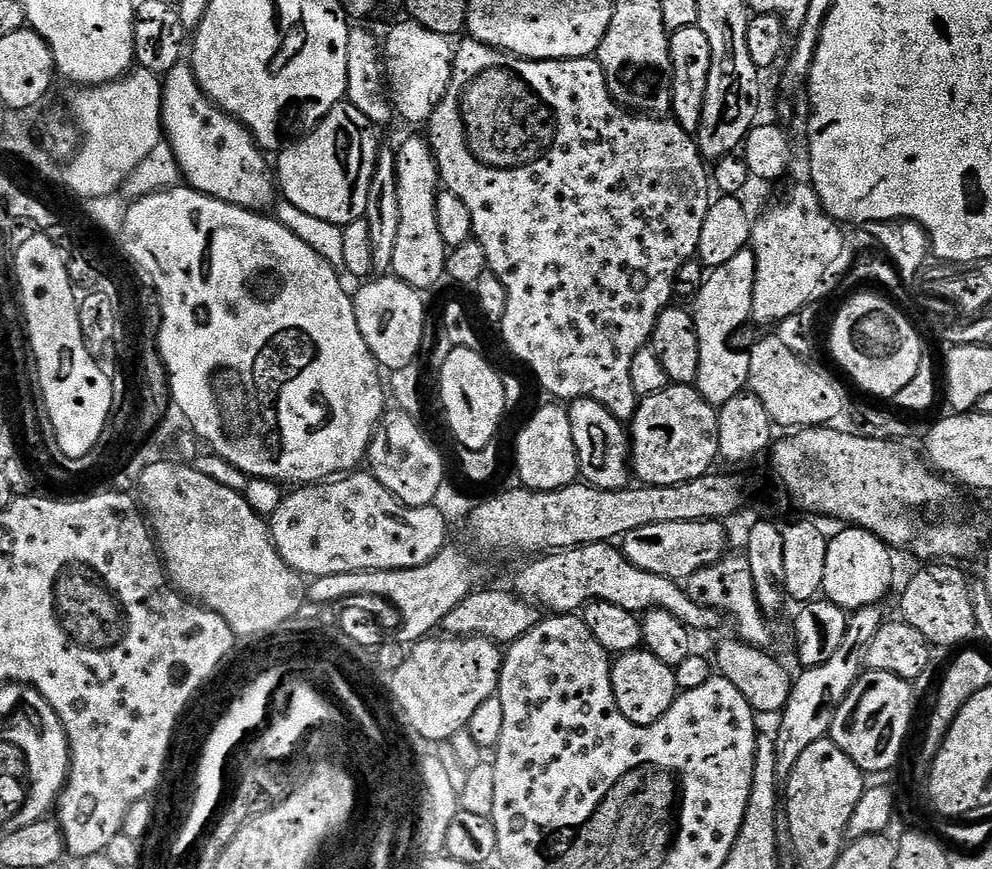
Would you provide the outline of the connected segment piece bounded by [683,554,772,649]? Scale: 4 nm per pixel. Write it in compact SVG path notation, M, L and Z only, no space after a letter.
M725 555L724 559L719 560L711 568L695 572L683 585L683 590L694 602L698 602L698 606L712 608L727 619L729 616L733 626L736 627L735 635L744 643L767 649L768 643L772 640L772 628L768 625L771 623L769 617L765 616L758 606L758 598L754 594L754 578L750 578L747 555L732 555Z

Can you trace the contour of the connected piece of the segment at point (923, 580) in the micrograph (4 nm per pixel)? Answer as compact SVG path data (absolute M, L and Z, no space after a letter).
M932 562L921 572L916 572L908 580L908 585L904 588L904 593L900 596L900 612L904 623L914 626L914 630L918 630L918 634L922 634L922 638L926 638L929 645L940 648L952 648L964 646L968 639L976 636L976 623L974 622L974 602L972 601L973 585L968 584L968 580L964 577L963 567L957 566L952 562Z

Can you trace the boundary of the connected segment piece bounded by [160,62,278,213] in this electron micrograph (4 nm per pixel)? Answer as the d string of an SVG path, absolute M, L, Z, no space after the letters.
M181 62L175 64L163 77L164 93L162 94L162 125L166 143L174 150L178 158L181 177L186 181L187 187L195 192L201 192L207 196L218 198L227 204L233 204L239 208L248 208L251 212L263 213L271 209L278 200L278 184L274 179L273 169L264 159L262 151L256 139L252 137L248 127L234 119L229 112L223 112L221 108L213 104L212 99L206 95L196 81L196 75L192 73L191 63Z

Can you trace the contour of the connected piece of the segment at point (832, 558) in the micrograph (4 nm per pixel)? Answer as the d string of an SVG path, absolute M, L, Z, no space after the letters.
M841 528L844 529L828 541L823 595L849 613L857 612L859 608L879 605L880 599L892 588L893 549L864 528Z

